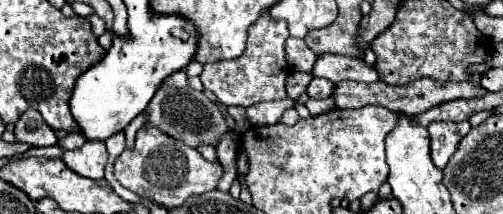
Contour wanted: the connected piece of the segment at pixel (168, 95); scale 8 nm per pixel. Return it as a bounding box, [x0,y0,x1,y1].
[145,71,229,147]

